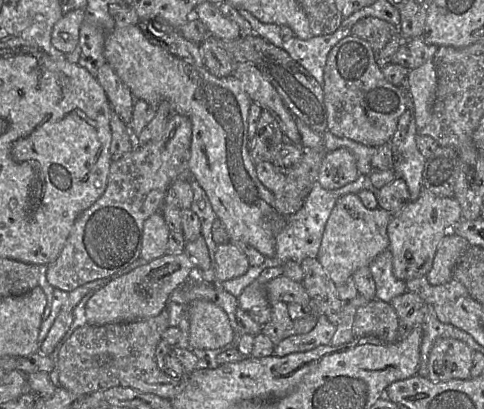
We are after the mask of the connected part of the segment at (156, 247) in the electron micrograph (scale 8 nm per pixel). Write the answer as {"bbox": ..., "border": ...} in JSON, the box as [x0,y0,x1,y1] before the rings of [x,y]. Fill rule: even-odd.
{"bbox":[139,214,168,262],"border":[[[152,214],[143,224],[142,245],[139,258],[150,262],[168,252],[168,229],[162,214]]]}

